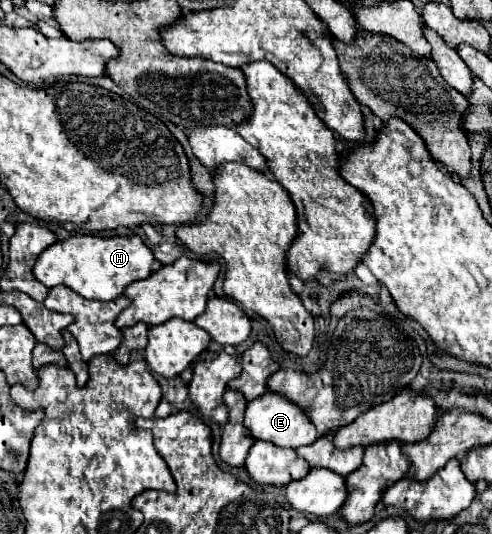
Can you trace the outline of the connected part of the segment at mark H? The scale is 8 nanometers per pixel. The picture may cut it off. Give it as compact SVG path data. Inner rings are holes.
M72 235L64 241L52 243L44 249L34 263L34 277L48 289L56 285L66 285L82 297L112 301L122 295L124 287L132 281L146 279L154 263L152 251L138 237L96 237L96 235Z

